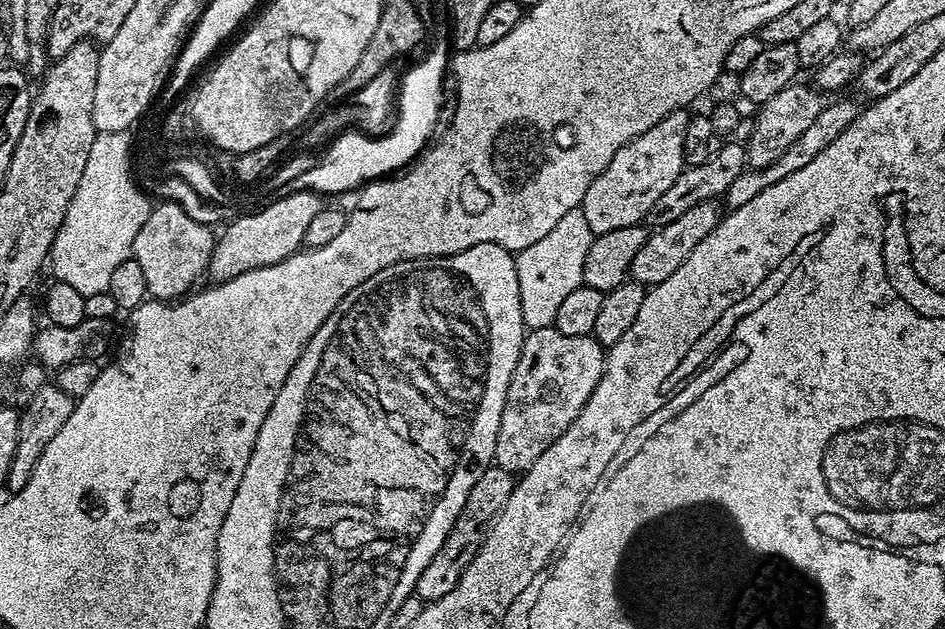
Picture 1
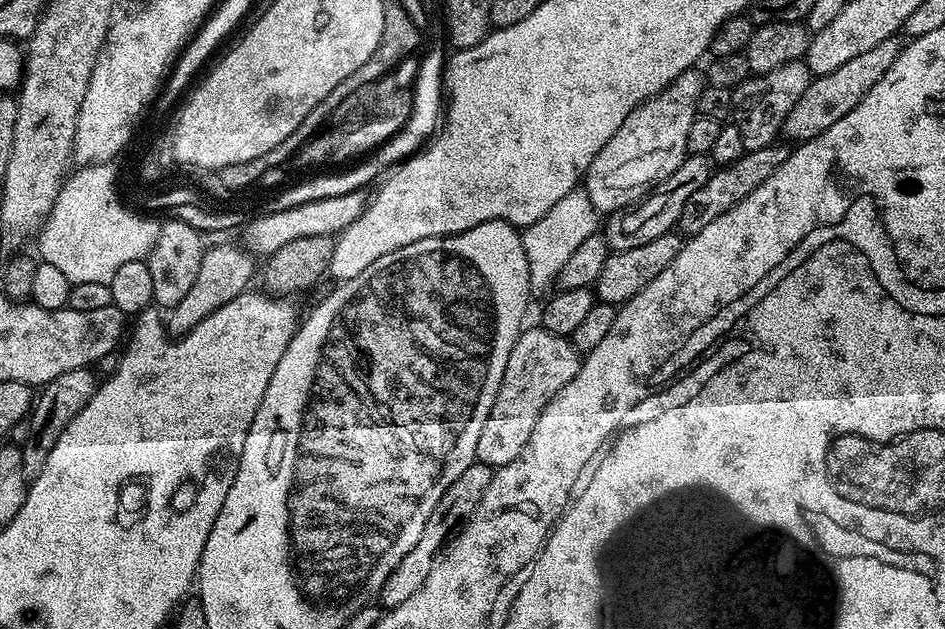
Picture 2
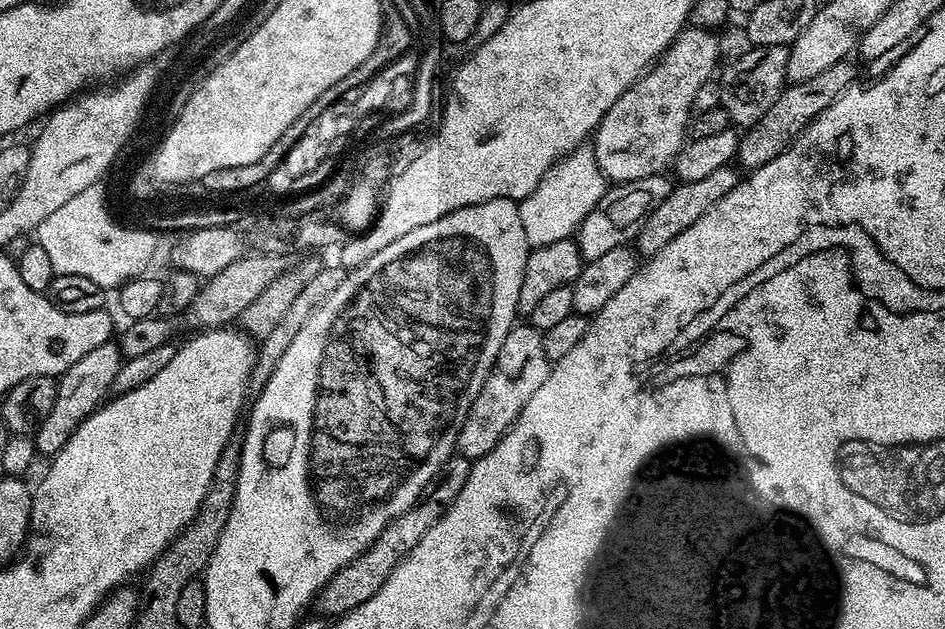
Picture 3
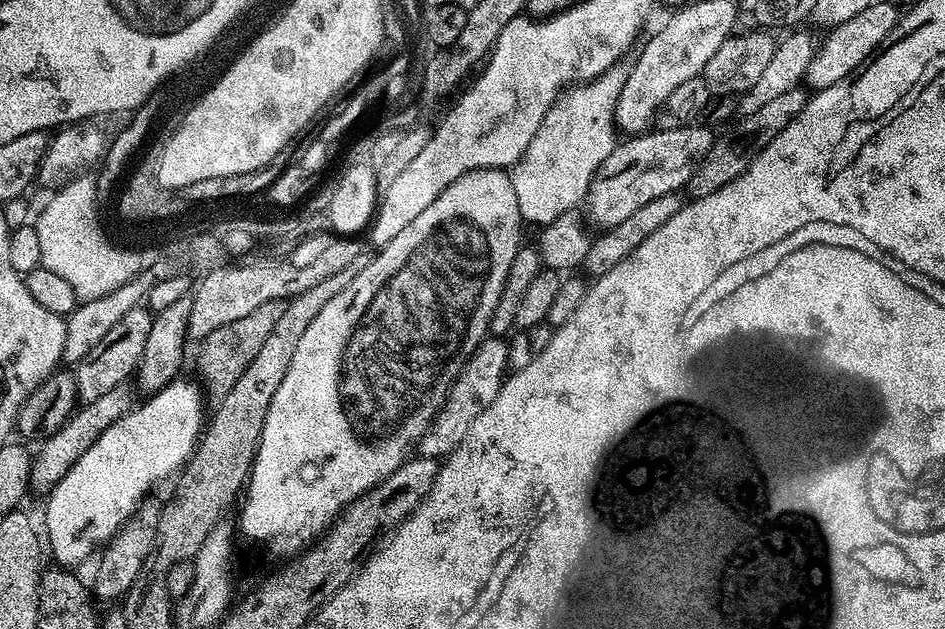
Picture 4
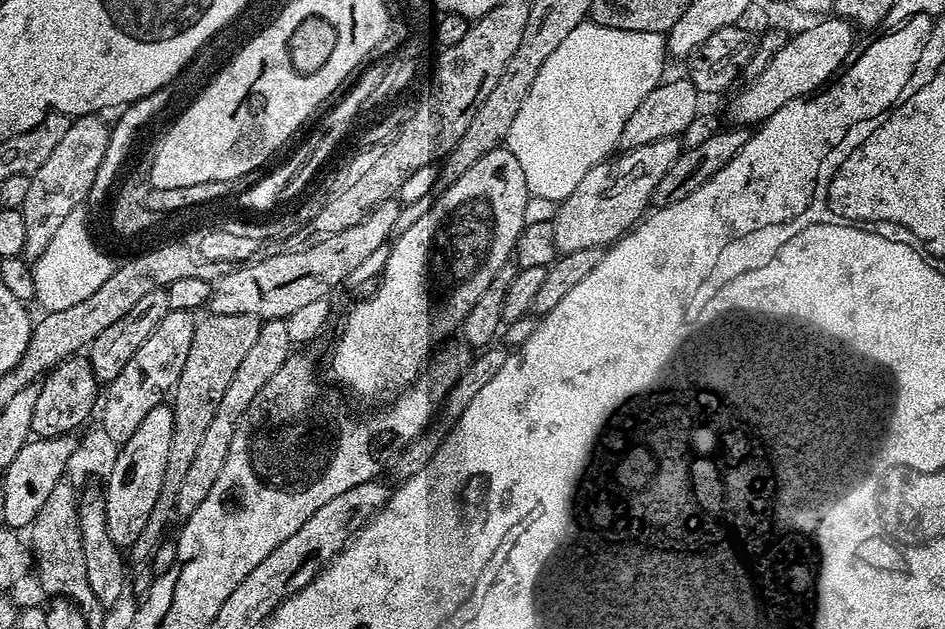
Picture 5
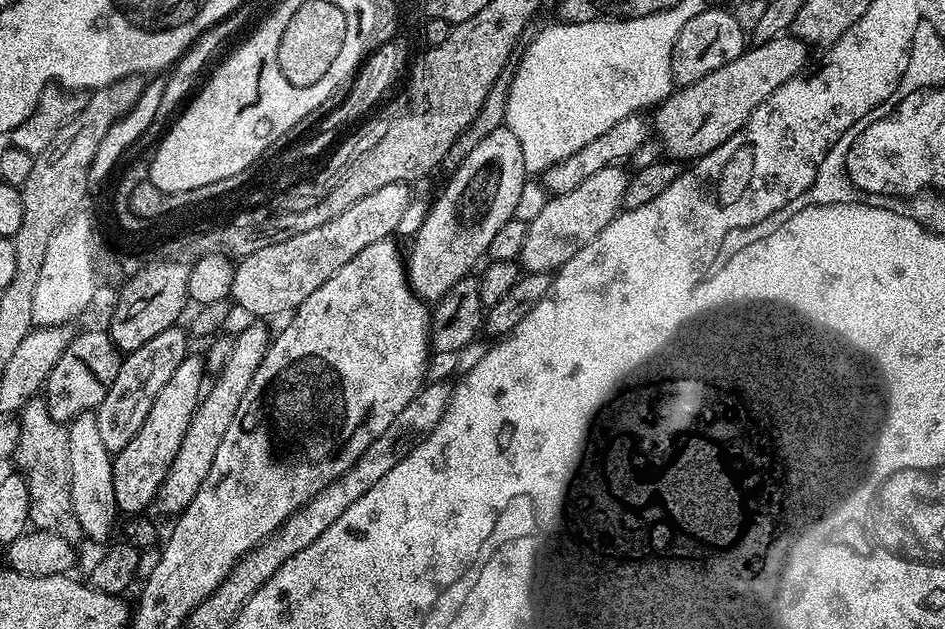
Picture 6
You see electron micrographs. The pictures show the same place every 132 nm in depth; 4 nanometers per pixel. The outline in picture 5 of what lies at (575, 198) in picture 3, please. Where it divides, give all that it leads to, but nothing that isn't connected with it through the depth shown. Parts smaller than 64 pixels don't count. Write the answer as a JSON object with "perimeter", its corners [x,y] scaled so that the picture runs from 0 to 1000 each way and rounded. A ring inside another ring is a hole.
{"perimeter":[[[625,35],[614,37],[603,49],[569,111],[535,221],[535,234],[548,251],[552,277],[557,277],[562,310],[597,320],[624,270],[653,240],[662,188],[667,188],[667,181],[675,175],[675,162],[704,126],[703,89],[705,64],[696,51],[650,48]]]}

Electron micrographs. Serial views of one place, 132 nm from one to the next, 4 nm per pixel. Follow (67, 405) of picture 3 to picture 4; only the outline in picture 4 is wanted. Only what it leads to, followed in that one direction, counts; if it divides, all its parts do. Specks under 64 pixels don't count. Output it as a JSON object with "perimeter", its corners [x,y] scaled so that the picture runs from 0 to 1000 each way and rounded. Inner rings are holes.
{"perimeter":[[[149,486],[138,493],[122,518],[120,518],[106,542],[101,547],[99,556],[91,563],[85,577],[79,580],[80,634],[85,642],[101,639],[108,626],[121,620],[121,614],[137,609],[138,599],[148,580],[150,556],[154,550],[154,537],[159,533],[162,498],[156,488]]]}

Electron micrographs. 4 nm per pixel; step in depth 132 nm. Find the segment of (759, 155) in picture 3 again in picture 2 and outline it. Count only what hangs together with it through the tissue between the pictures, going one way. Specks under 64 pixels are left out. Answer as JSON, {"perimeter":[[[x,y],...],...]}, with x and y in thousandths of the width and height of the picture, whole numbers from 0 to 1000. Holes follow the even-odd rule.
{"perimeter":[[[946,56],[938,67],[925,73],[925,79],[916,79],[916,86],[899,92],[899,99],[887,105],[887,111],[859,126],[857,137],[853,137],[853,149],[849,149],[844,162],[840,162],[840,175],[836,175],[829,200],[829,215],[834,215],[835,224],[850,226],[866,219],[866,213],[878,207],[878,200],[883,200],[887,188],[895,188],[895,181],[899,181],[899,175],[904,175],[904,169],[912,162],[912,156],[923,141],[925,130],[929,130],[929,124],[933,124],[933,118],[938,118],[938,111],[946,105],[946,92],[950,92],[957,72],[958,65],[951,56]]]}

